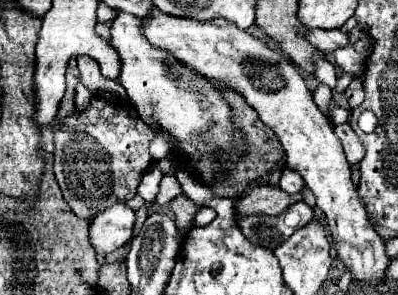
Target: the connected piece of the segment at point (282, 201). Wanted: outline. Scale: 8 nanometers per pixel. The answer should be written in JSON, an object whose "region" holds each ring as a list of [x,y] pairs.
{"region":[[[258,186],[236,202],[236,212],[242,216],[250,216],[250,214],[278,216],[288,206],[300,200],[304,200],[302,194],[286,194],[276,186]]]}

